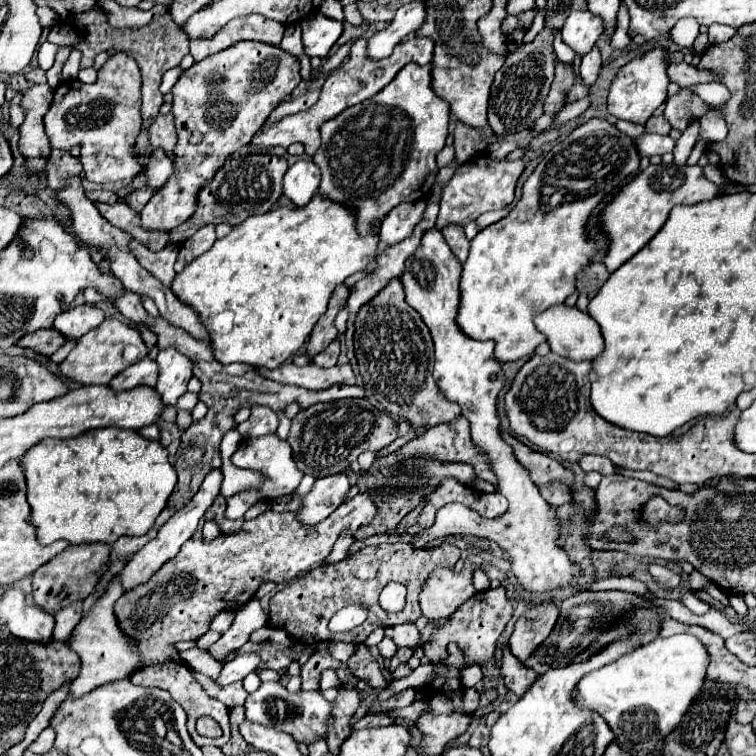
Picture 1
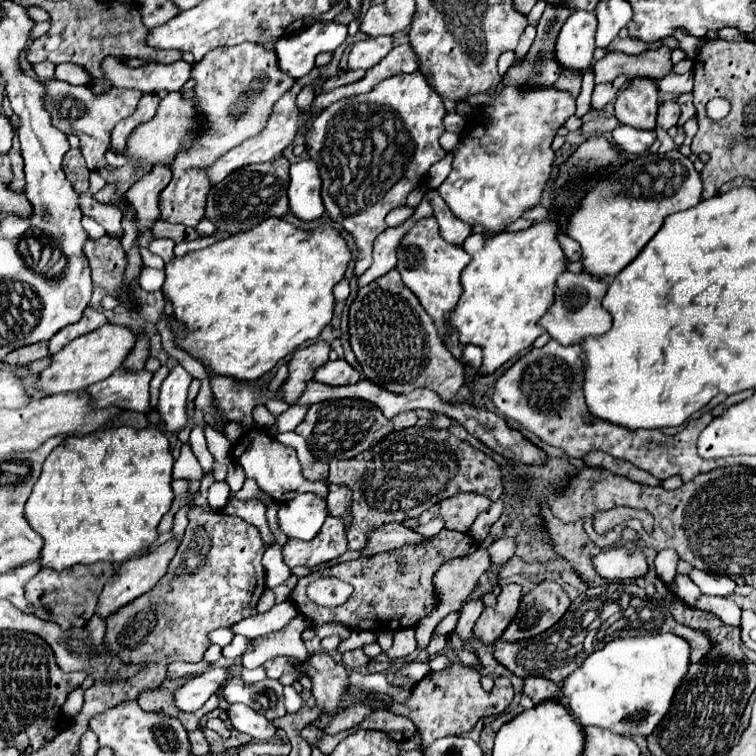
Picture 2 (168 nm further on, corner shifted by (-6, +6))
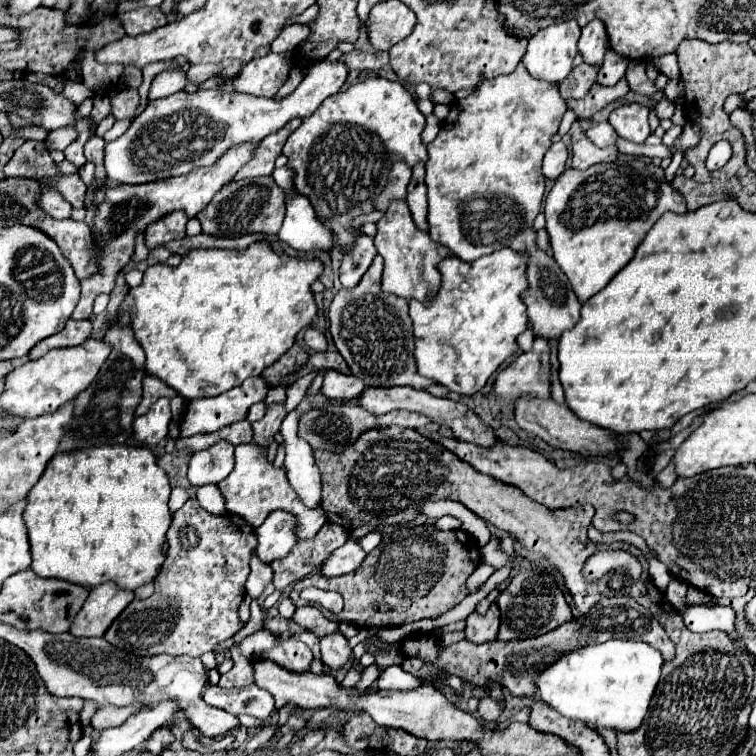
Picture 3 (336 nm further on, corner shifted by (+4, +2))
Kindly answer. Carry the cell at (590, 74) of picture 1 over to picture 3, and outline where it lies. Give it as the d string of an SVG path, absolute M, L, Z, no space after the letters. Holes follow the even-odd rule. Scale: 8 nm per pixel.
M563 142L553 144L543 158L543 176L547 180L557 180L565 172L565 162L567 162L565 144Z

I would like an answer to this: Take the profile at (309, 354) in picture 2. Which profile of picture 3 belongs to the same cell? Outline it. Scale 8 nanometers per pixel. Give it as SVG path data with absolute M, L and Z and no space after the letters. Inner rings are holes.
M285 404L271 406L261 420L251 424L251 428L253 428L253 444L267 450L269 444L275 440L275 434L279 432L283 418L285 418Z

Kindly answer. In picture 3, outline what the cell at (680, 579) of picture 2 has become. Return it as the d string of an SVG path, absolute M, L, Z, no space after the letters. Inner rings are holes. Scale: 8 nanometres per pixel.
M641 550L641 552L643 552L643 556L645 556L645 560L649 562L649 574L651 574L653 584L655 584L659 590L665 590L667 584L671 582L671 574L669 574L669 570L667 570L659 560L655 560L647 550Z

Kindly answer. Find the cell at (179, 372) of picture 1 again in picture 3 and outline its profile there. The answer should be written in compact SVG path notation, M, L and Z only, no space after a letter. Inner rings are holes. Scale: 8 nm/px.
M159 398L147 414L133 420L133 438L139 446L153 448L167 436L167 426L171 420L169 398Z

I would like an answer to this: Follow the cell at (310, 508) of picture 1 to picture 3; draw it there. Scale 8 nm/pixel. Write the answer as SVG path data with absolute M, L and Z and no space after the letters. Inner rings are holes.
M271 512L263 526L255 530L255 534L259 540L255 554L263 564L285 558L297 542L293 516L289 516L287 512Z

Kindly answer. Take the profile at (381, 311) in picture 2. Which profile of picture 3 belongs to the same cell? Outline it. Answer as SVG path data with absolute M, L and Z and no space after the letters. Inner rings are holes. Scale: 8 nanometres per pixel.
M377 254L357 288L341 288L335 294L329 308L329 332L339 354L349 364L351 374L361 376L367 386L413 386L425 390L435 382L417 372L413 358L413 324L407 312L409 304L405 298L381 292L381 274L383 258Z

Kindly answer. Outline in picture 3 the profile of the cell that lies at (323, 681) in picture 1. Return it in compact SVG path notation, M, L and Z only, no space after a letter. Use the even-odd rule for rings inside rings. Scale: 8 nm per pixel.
M235 643L230 651L231 660L235 662L235 666L221 676L219 686L223 688L241 688L247 684L253 684L253 668L251 662L238 649L238 643Z

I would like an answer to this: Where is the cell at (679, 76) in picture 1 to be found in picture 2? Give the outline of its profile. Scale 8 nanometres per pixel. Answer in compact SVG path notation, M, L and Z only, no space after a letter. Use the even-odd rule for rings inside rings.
M659 46L657 50L645 50L637 56L627 56L623 52L611 52L593 64L595 82L611 82L619 76L635 78L635 76L651 76L663 78L673 74L671 52L667 46Z

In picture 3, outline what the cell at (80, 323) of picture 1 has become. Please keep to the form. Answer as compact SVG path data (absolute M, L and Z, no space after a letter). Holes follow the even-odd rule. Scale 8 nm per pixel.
M69 320L65 328L31 348L29 358L37 360L51 348L67 348L67 346L81 346L91 336L91 322L89 320Z

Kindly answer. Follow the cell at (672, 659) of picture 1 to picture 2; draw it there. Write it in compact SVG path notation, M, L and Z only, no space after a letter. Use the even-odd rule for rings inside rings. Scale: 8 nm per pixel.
M655 634L655 636L637 636L637 638L617 638L605 644L601 650L593 652L579 670L567 676L563 684L563 696L569 702L571 712L583 726L601 726L615 734L623 736L649 736L659 720L669 712L671 700L683 682L683 676L689 668L691 646L687 640L675 634Z

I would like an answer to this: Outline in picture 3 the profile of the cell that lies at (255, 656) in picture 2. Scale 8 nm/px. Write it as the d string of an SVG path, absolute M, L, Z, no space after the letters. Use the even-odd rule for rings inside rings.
M261 628L259 632L255 632L255 634L251 634L251 636L245 638L245 642L241 644L241 650L243 650L245 656L249 656L249 658L253 658L253 656L255 656L255 658L261 658L261 652L263 652L263 650L269 650L273 644L275 644L273 632Z

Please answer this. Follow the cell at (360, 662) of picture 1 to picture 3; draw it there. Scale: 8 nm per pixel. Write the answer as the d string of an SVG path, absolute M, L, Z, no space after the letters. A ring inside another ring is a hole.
M335 630L333 634L321 638L321 662L329 668L329 670L339 670L347 658L351 654L351 646L347 642L347 638Z

